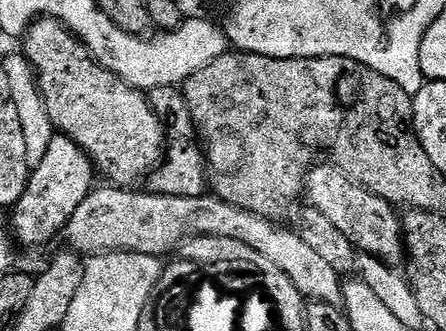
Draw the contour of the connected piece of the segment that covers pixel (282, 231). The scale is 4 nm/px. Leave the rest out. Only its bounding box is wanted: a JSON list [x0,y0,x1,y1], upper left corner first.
[66,185,344,307]

